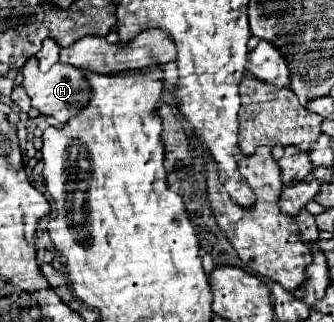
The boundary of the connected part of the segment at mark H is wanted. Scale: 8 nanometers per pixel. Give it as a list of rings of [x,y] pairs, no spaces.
[[[30,57],[22,67],[22,87],[30,95],[32,107],[36,107],[42,115],[56,117],[60,123],[66,123],[70,117],[74,117],[90,99],[90,89],[88,83],[84,81],[82,71],[78,71],[76,67],[68,67],[66,63],[56,63],[50,67],[50,71],[42,73],[38,69],[36,57]]]

